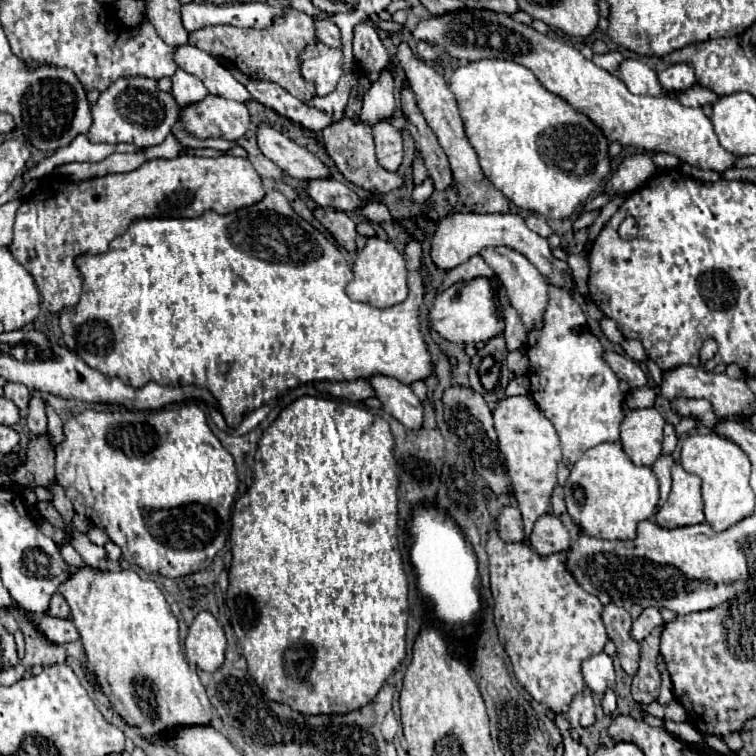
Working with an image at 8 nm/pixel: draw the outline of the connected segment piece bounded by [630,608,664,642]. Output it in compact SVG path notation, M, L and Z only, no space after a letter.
M644 608L642 614L634 620L630 634L632 634L632 638L634 638L636 642L640 642L640 640L644 640L656 626L662 626L662 624L664 624L664 620L662 620L658 608Z

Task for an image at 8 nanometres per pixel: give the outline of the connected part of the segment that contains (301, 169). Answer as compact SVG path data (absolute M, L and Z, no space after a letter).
M260 122L256 126L256 138L262 154L270 158L274 164L278 164L288 176L300 180L328 176L328 168L314 154L286 138L270 122Z

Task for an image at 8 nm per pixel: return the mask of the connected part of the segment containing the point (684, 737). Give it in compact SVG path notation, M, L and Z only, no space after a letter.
M664 718L664 728L666 728L672 736L680 738L680 740L686 742L686 744L702 742L702 734L700 734L692 724L688 724L688 722L678 724L678 722L672 722L672 720L666 720L666 718Z

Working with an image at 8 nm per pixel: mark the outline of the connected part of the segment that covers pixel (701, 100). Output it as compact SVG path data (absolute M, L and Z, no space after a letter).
M694 84L692 88L688 88L680 94L670 94L670 96L676 98L678 102L682 102L684 106L704 106L704 104L714 104L718 100L718 96L712 90L708 90L700 84Z

